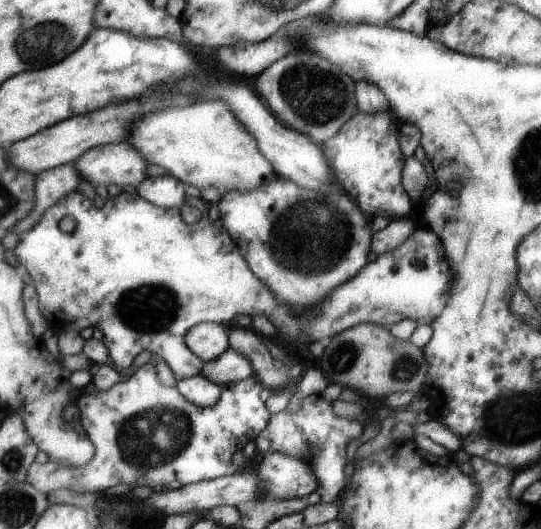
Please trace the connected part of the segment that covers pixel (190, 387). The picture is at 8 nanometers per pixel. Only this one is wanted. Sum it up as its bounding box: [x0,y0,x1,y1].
[176,373,224,407]

